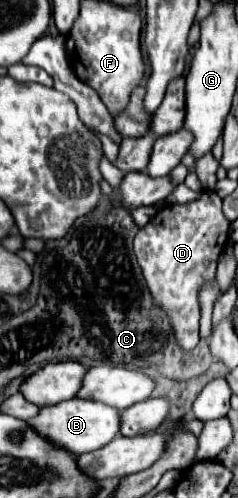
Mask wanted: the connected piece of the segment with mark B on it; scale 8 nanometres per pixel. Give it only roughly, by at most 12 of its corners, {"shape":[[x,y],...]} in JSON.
{"shape":[[71,398],[31,418],[75,454],[119,436],[121,410]]}

